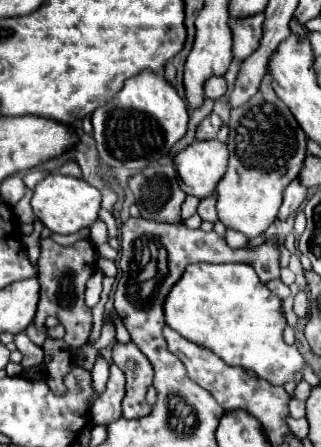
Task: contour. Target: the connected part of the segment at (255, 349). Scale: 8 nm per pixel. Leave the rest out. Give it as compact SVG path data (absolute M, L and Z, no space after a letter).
M190 264L168 292L164 300L164 316L166 326L176 330L186 340L214 352L230 366L240 366L256 372L258 378L274 386L282 386L284 382L294 380L294 372L304 366L300 352L282 340L286 320L280 314L280 298L260 282L250 264Z

